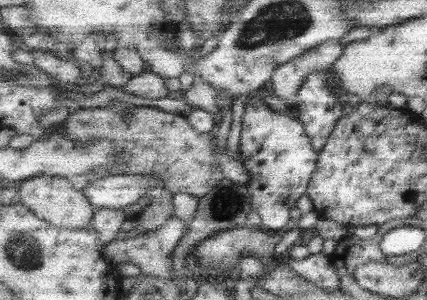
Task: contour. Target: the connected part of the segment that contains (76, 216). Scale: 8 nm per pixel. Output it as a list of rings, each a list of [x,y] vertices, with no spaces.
[[[41,176],[27,179],[19,185],[21,203],[34,210],[40,218],[51,222],[51,225],[65,229],[85,229],[94,223],[97,208],[84,190],[75,189],[69,178]]]

